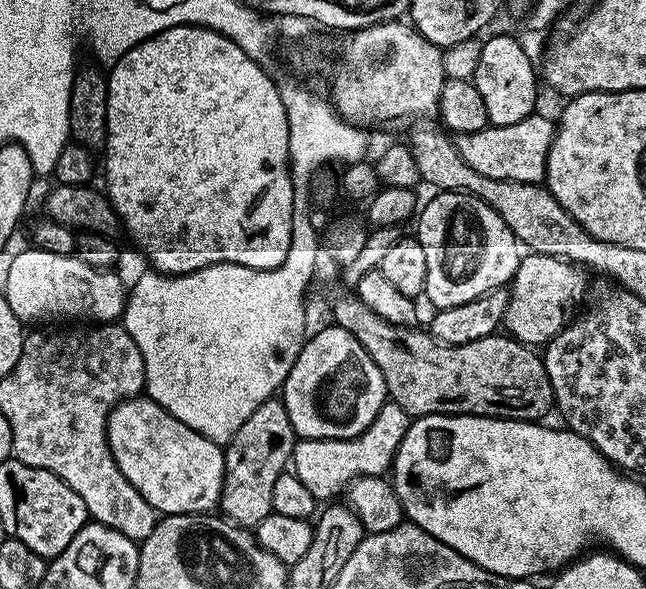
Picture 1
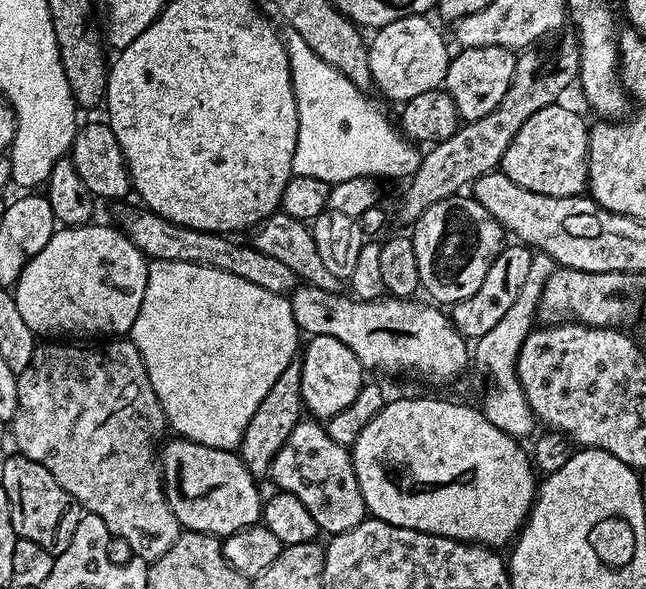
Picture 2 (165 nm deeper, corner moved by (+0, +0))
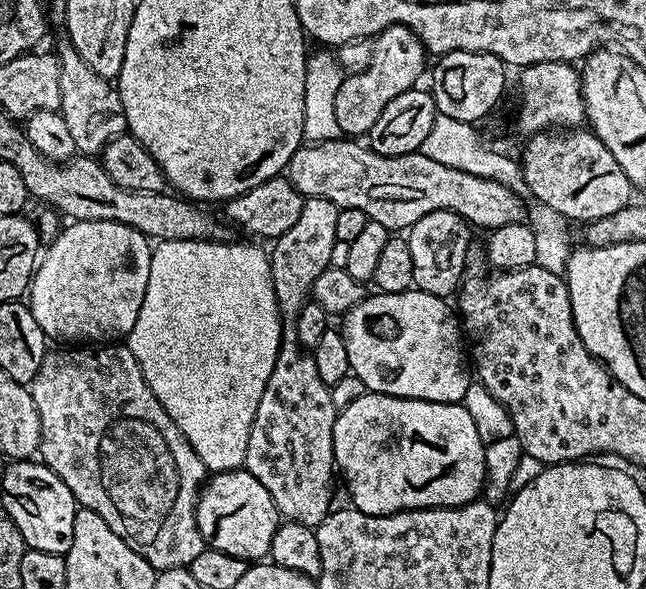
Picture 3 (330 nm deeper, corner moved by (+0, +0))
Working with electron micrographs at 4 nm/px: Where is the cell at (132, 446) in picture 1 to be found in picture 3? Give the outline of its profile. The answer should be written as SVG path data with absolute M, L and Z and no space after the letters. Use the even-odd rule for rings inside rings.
M236 468L233 472L217 472L207 477L196 505L196 521L207 547L222 550L222 554L230 554L234 558L260 562L268 556L270 542L274 542L276 527L282 523L282 517L274 506L274 498L270 498L266 491L266 486L262 486L262 482L254 478L254 474L250 474L244 468Z

